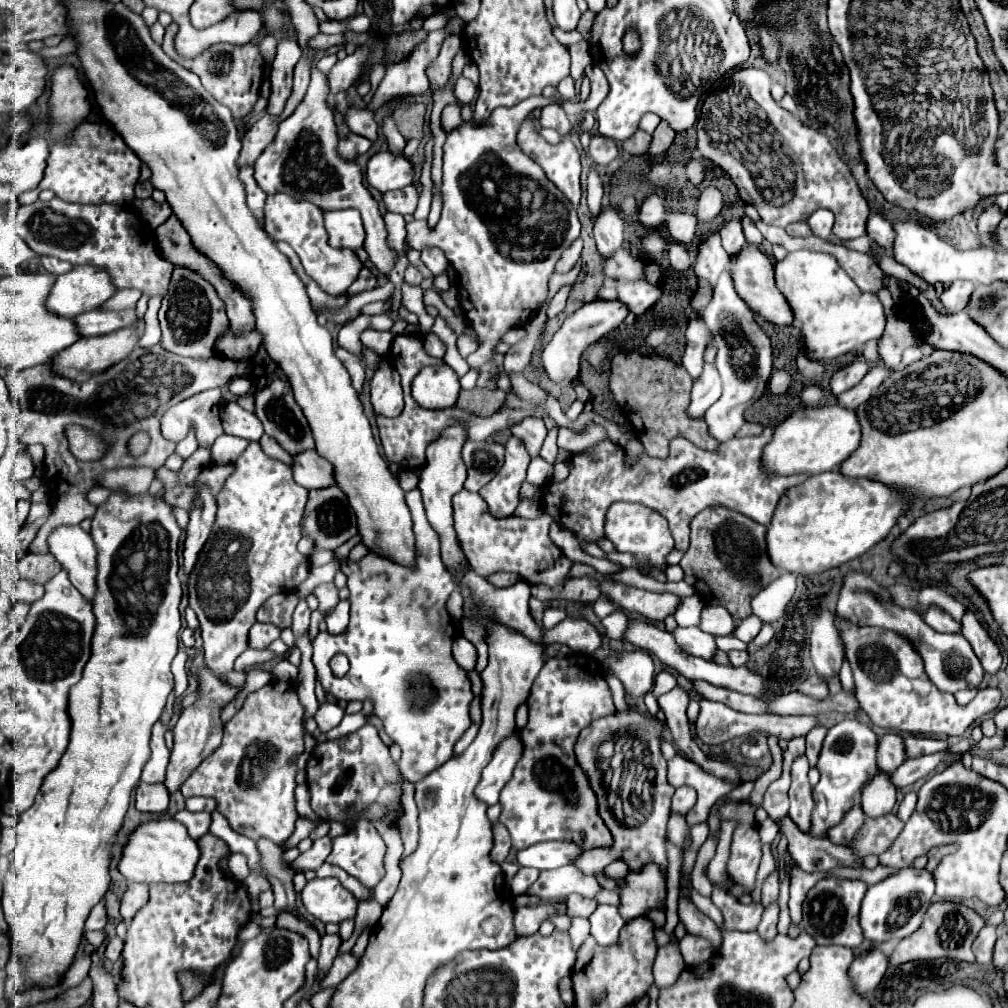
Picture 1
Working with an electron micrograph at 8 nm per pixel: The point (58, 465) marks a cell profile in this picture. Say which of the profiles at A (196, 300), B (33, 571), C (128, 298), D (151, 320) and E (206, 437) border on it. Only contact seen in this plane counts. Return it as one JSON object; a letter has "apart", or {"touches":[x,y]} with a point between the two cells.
{"A":{"touches":[183,355]},"B":{"touches":[37,552]},"C":"apart","D":{"touches":[148,347]},"E":{"touches":[178,402]}}

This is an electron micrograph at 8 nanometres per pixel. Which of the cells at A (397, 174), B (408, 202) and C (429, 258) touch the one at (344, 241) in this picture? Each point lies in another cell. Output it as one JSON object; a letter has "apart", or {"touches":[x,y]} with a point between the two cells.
{"A":"apart","B":"apart","C":"apart"}

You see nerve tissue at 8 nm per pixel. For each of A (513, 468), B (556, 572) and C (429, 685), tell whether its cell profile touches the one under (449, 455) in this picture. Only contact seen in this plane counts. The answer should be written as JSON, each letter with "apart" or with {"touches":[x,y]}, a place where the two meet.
{"A":"apart","B":{"touches":[454,528]},"C":{"touches":[432,528]}}

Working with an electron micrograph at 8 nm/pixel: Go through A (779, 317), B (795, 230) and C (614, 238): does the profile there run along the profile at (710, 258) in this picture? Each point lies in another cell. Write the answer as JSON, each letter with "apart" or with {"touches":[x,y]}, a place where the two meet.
{"A":{"touches":[727,262]},"B":"apart","C":"apart"}

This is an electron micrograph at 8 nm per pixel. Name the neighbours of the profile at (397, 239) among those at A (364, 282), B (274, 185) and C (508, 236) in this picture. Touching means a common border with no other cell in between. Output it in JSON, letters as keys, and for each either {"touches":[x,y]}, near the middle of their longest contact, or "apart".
{"A":"apart","B":{"touches":[386,238]},"C":{"touches":[406,233]}}

